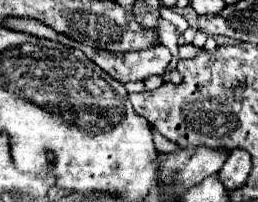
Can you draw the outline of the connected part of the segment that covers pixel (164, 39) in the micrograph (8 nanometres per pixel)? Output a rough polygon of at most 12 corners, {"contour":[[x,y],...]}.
{"contour":[[160,20],[160,44],[172,52],[170,70],[180,62],[176,28]]}

